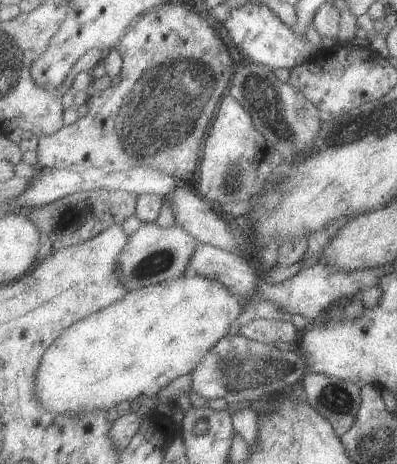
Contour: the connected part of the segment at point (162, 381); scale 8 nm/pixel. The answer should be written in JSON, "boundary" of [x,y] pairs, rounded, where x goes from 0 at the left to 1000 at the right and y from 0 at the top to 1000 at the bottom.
{"boundary":[[[463,593],[453,603],[327,627],[312,647],[194,694],[111,763],[91,819],[96,858],[121,884],[161,897],[189,897],[222,879],[267,884],[365,856],[395,858],[423,828],[489,802],[544,741],[587,718],[589,694],[620,672],[620,664],[602,636],[562,608],[514,595]]]}

